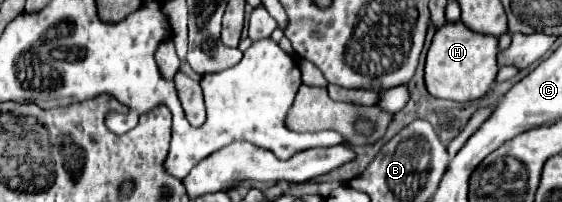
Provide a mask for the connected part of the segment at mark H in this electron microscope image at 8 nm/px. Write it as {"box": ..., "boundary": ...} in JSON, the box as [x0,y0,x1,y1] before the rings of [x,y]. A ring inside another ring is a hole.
{"box":[425,22,497,102],"boundary":[[[447,22],[433,36],[425,60],[425,86],[435,98],[469,102],[481,98],[493,84],[497,74],[497,38],[477,34],[465,28],[463,22]]]}

